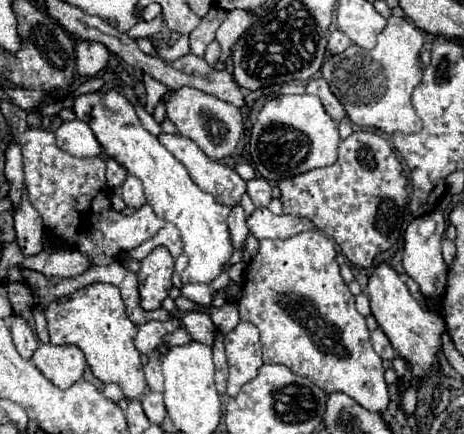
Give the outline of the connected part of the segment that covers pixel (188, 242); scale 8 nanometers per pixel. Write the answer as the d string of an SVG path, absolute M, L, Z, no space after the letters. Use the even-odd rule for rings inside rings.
M107 90L77 96L73 110L79 120L87 122L93 128L105 154L117 158L129 174L137 176L143 182L145 198L153 206L155 214L165 222L173 222L181 230L185 254L189 258L189 266L181 272L183 284L209 284L211 280L215 280L233 254L233 244L227 228L227 216L231 208L219 204L211 194L203 192L191 180L187 168L165 146L161 146L153 134L149 134L141 126L133 104L119 92Z

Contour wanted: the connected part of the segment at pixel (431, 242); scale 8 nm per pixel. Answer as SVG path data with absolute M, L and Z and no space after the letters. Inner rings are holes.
M439 210L433 214L415 218L405 230L403 268L419 286L425 296L441 296L447 284L447 266L441 256L441 240L445 232L445 220Z

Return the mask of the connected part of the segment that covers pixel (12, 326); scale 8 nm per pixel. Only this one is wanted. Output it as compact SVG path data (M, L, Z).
M11 314L11 320L9 320L9 330L11 330L11 336L13 336L13 342L15 342L15 348L17 352L29 360L35 352L35 348L39 346L39 338L37 334L29 328L27 320L17 316L17 314Z

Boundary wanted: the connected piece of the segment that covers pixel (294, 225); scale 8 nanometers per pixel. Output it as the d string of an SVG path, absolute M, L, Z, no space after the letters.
M255 208L251 216L247 216L249 234L257 240L263 238L291 238L305 230L315 230L313 222L307 218L297 218L289 214L273 214L269 208Z

